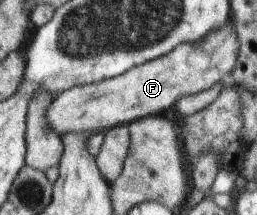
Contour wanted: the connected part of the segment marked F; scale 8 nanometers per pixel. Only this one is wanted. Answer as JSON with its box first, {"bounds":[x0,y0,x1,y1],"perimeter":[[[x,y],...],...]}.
{"bounds":[47,22,240,137],"perimeter":[[[224,22],[198,43],[185,43],[165,56],[129,69],[125,74],[55,96],[47,111],[50,127],[62,137],[68,132],[99,133],[162,113],[181,97],[209,90],[219,81],[225,81],[237,64],[239,50],[240,42],[233,22]]]}

